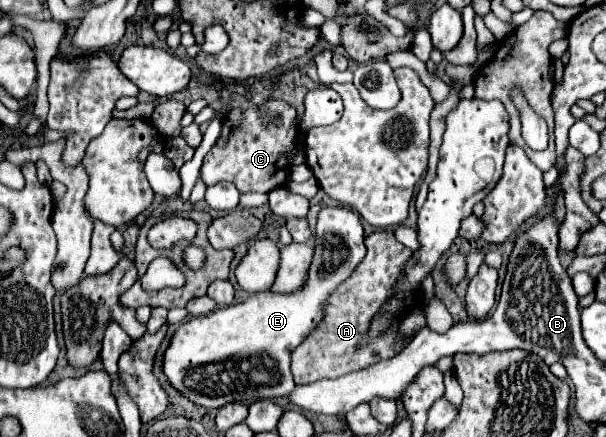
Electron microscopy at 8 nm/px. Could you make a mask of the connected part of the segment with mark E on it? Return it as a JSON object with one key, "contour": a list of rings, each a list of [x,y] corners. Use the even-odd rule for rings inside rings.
{"contour":[[[326,208],[318,214],[316,226],[316,252],[312,264],[308,268],[306,282],[300,290],[290,294],[278,294],[272,290],[258,292],[248,296],[244,302],[230,304],[226,308],[218,308],[206,316],[190,318],[182,324],[164,354],[164,374],[186,398],[204,406],[204,408],[220,408],[230,402],[246,402],[252,404],[264,398],[288,396],[294,390],[294,378],[290,370],[290,354],[308,338],[312,330],[322,322],[322,308],[326,300],[336,292],[336,288],[352,276],[356,266],[366,256],[364,246],[364,230],[356,212],[348,208]]]}

